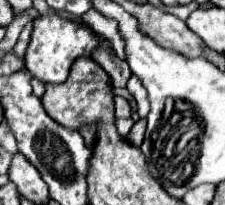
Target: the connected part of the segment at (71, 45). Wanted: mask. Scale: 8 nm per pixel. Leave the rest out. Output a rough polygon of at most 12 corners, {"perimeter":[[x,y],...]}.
{"perimeter":[[60,16],[34,20],[26,70],[62,84],[98,42],[88,26]]}

